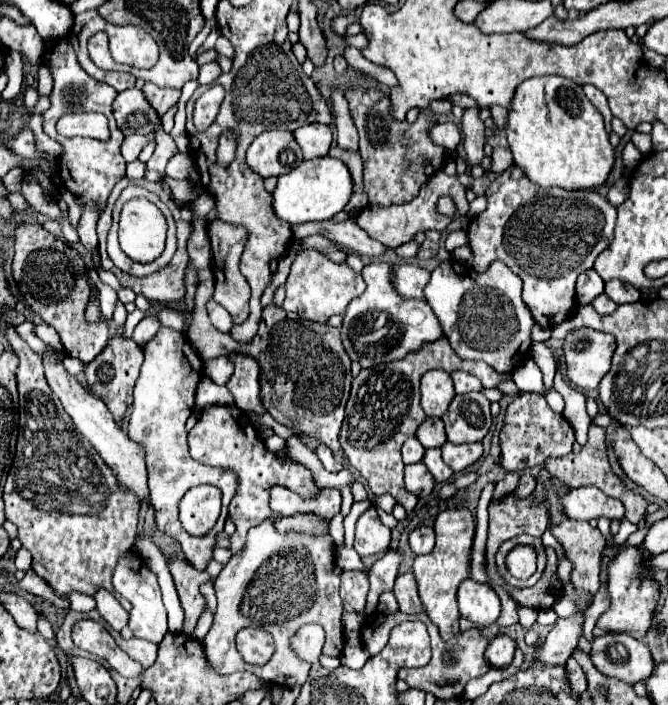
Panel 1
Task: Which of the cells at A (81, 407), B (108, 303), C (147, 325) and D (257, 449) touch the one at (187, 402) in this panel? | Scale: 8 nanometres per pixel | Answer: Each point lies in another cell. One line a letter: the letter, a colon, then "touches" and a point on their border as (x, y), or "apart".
A: touches (144, 461)
B: apart
C: touches (153, 337)
D: touches (214, 466)

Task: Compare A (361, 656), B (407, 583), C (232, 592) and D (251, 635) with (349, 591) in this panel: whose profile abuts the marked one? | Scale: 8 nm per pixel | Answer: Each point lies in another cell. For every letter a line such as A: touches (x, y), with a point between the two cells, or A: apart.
A: apart
B: apart
C: touches (339, 591)
D: apart

